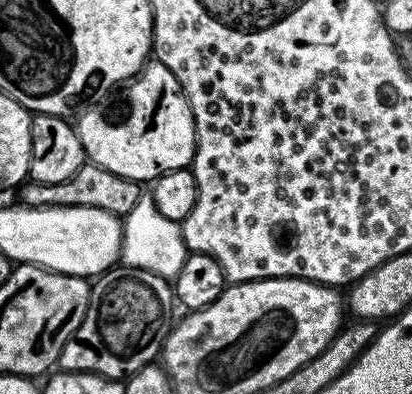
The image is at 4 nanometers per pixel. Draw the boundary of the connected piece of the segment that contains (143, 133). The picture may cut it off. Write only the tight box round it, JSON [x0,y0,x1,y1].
[75,62,197,181]

